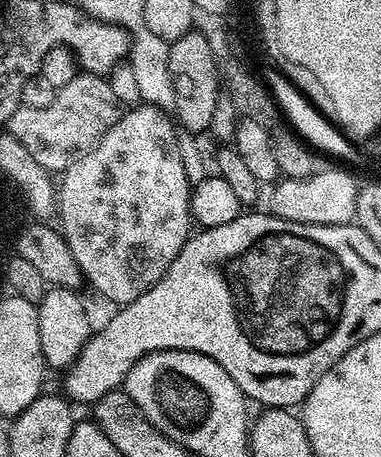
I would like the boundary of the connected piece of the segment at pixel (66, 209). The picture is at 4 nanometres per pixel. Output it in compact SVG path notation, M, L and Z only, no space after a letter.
M139 106L133 111L125 110L120 120L81 159L63 171L64 180L58 183L58 227L80 266L81 276L91 290L118 305L142 297L146 289L164 276L194 227L192 187L186 169L182 169L177 128L159 107Z

